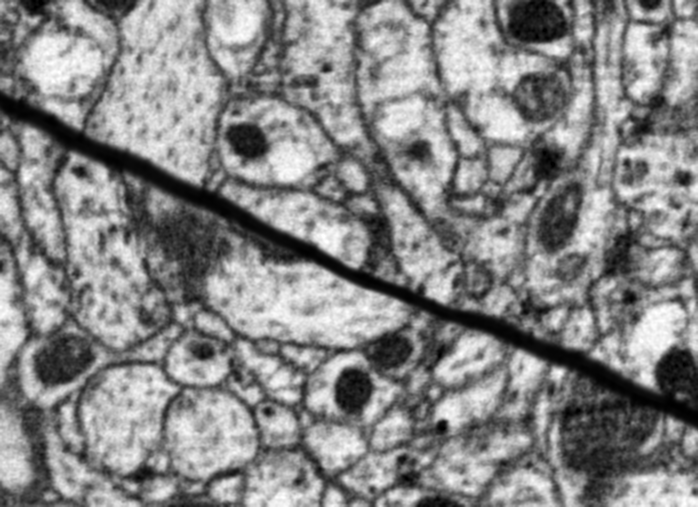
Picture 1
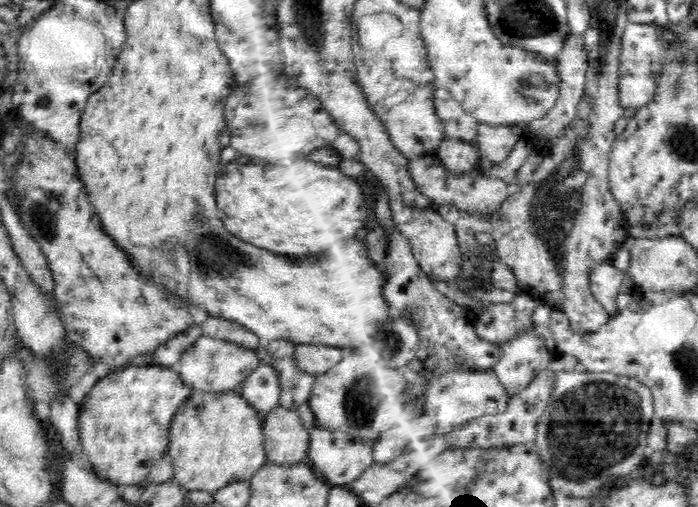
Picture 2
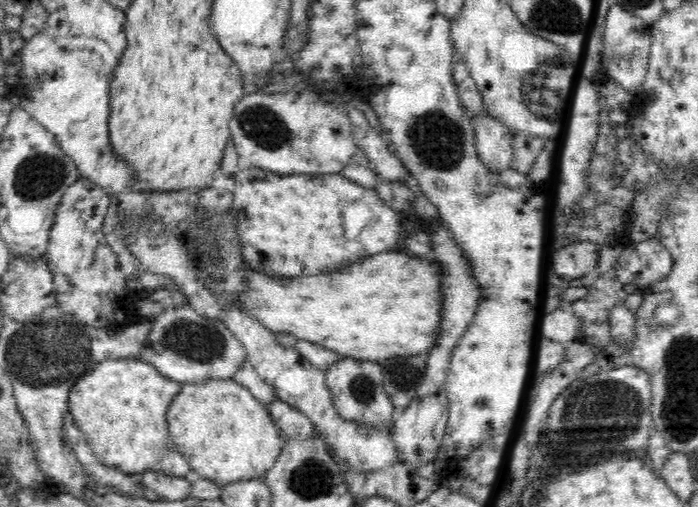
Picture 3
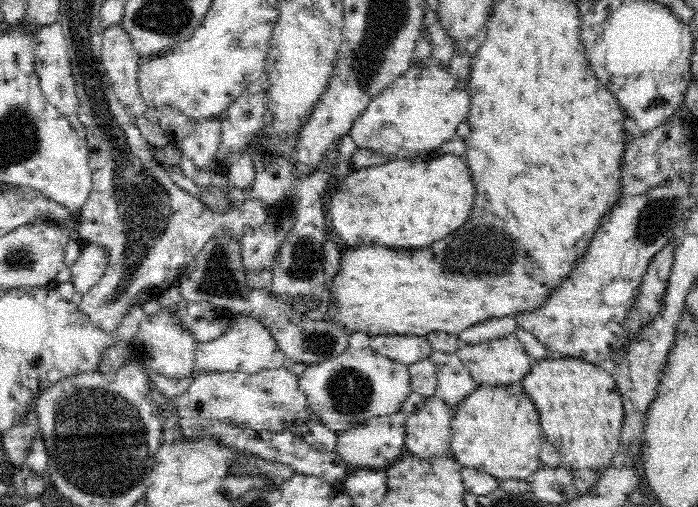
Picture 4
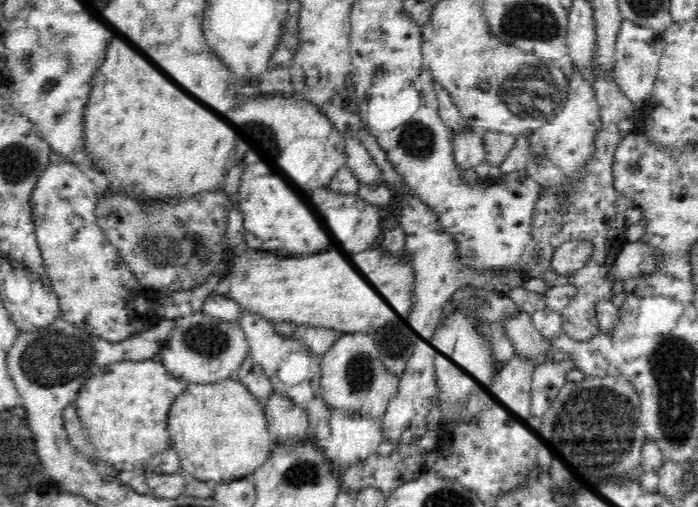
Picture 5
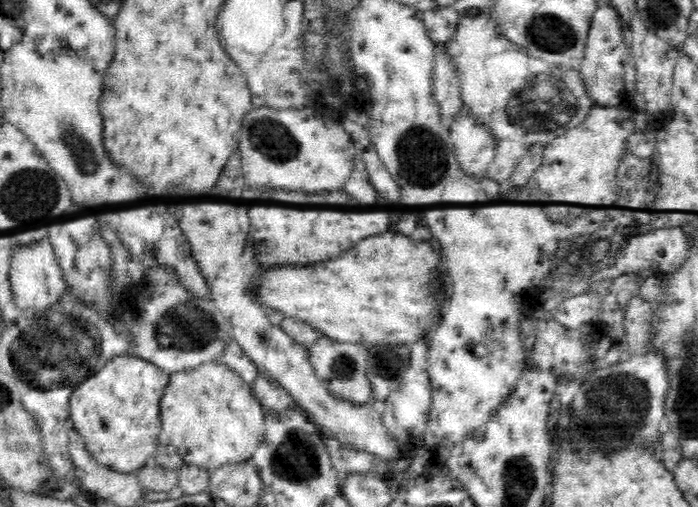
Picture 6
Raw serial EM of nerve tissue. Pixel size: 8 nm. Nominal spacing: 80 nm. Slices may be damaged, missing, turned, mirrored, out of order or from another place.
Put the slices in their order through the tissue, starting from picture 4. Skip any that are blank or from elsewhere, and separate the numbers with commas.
4, 2, 1, 5, 3, 6

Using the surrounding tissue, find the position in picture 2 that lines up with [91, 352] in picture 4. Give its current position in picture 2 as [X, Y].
[594, 355]

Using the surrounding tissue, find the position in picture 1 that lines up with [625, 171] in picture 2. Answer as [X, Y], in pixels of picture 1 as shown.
[626, 176]

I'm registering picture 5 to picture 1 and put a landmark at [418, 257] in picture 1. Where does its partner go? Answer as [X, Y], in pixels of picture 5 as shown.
[417, 229]

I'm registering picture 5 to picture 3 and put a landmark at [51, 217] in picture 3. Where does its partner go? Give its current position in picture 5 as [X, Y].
[35, 210]

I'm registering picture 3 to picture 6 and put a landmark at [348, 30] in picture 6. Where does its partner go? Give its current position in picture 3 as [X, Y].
[350, 17]

